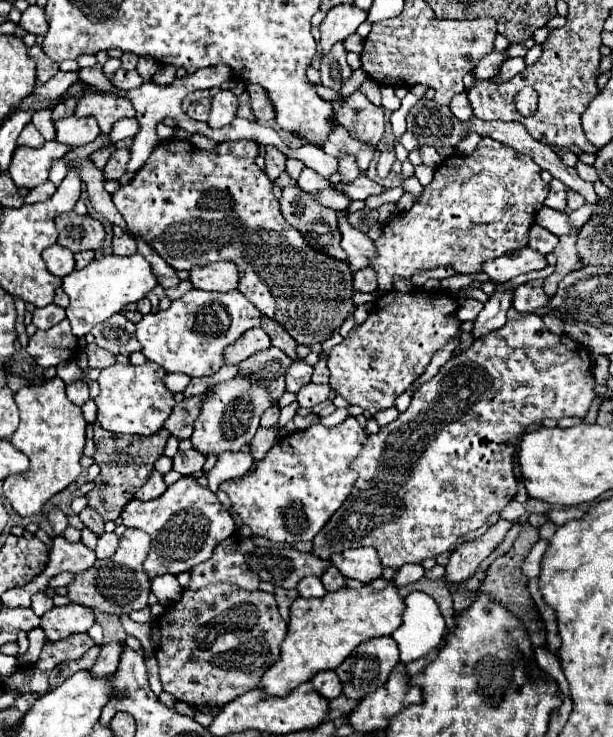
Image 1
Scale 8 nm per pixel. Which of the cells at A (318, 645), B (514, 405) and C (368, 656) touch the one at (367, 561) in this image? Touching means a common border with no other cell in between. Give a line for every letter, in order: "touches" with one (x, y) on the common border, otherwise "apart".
A: touches (373, 581)
B: touches (357, 547)
C: apart

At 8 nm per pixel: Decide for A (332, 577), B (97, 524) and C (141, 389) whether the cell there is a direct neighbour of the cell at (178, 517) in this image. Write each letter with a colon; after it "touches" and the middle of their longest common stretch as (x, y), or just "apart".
A: apart
B: apart
C: apart

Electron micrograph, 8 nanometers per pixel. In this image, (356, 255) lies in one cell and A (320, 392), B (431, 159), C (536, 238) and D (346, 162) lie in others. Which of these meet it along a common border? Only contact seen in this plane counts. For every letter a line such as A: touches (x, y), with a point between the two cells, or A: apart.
A: apart
B: apart
C: apart
D: apart

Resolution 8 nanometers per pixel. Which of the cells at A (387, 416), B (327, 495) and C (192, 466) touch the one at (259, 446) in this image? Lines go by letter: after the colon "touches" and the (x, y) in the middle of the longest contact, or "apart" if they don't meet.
A: apart
B: touches (266, 452)
C: apart

